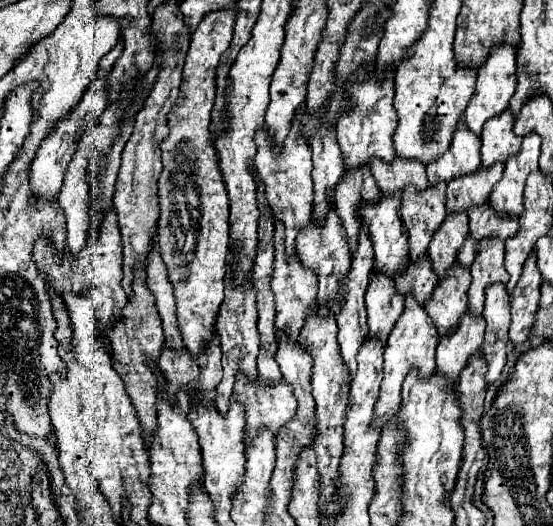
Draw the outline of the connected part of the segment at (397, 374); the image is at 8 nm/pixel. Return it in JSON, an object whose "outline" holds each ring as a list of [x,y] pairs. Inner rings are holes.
{"outline":[[[409,295],[405,299],[405,309],[401,317],[397,319],[395,327],[389,333],[387,345],[385,345],[385,367],[383,367],[383,381],[381,381],[381,395],[375,405],[375,427],[383,427],[391,417],[397,415],[397,407],[401,405],[401,385],[405,375],[411,369],[417,369],[419,377],[429,377],[435,371],[435,349],[437,349],[439,333],[433,325],[433,319],[427,315],[425,307]]]}

